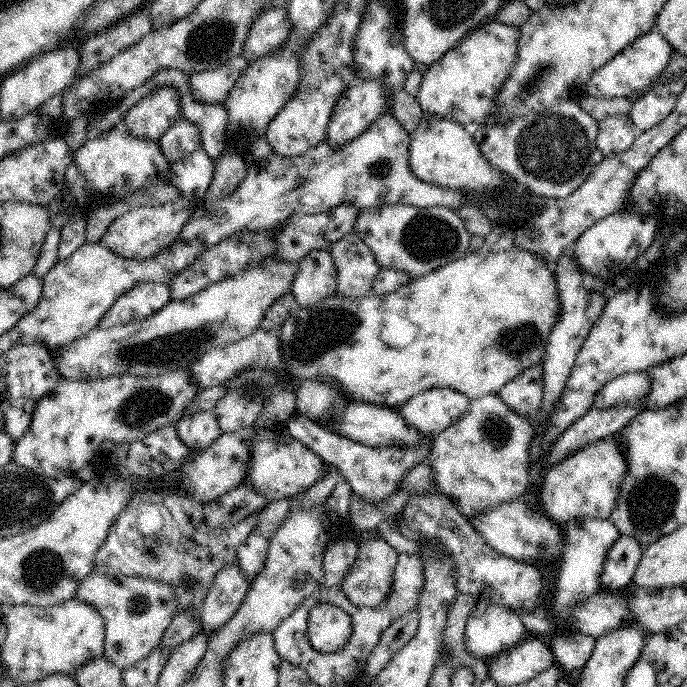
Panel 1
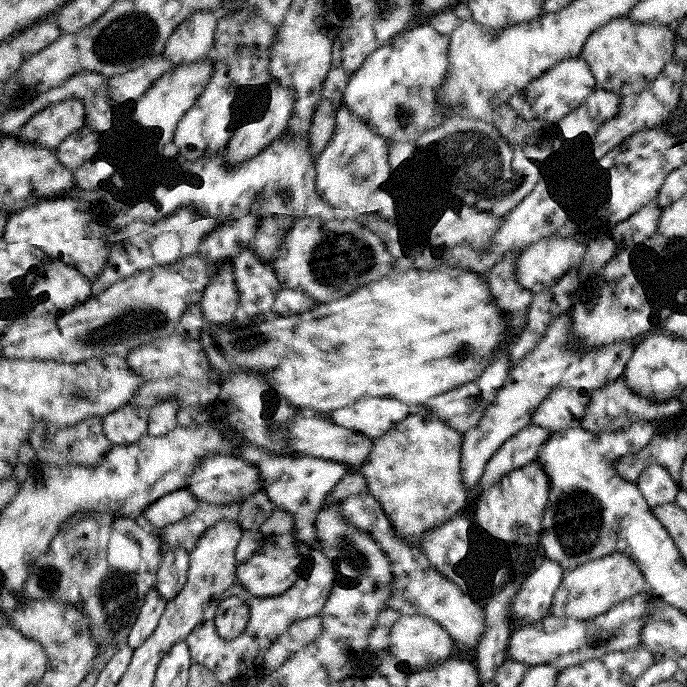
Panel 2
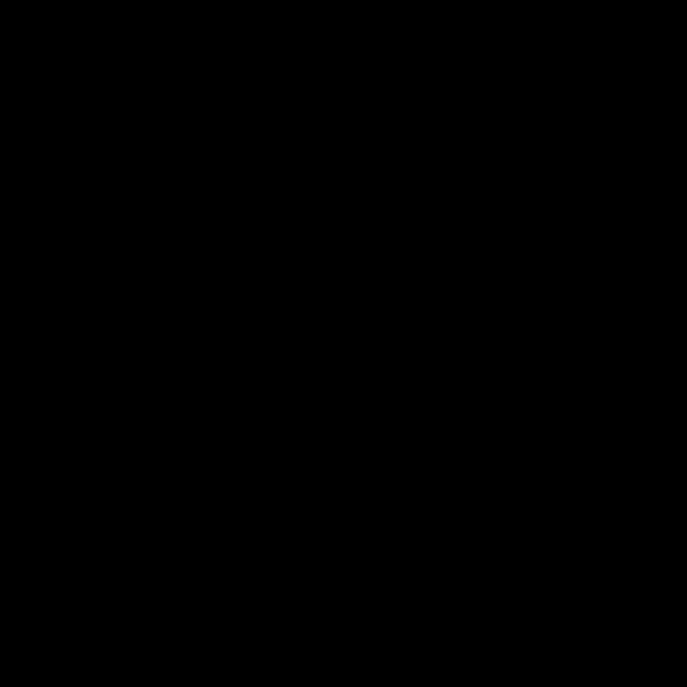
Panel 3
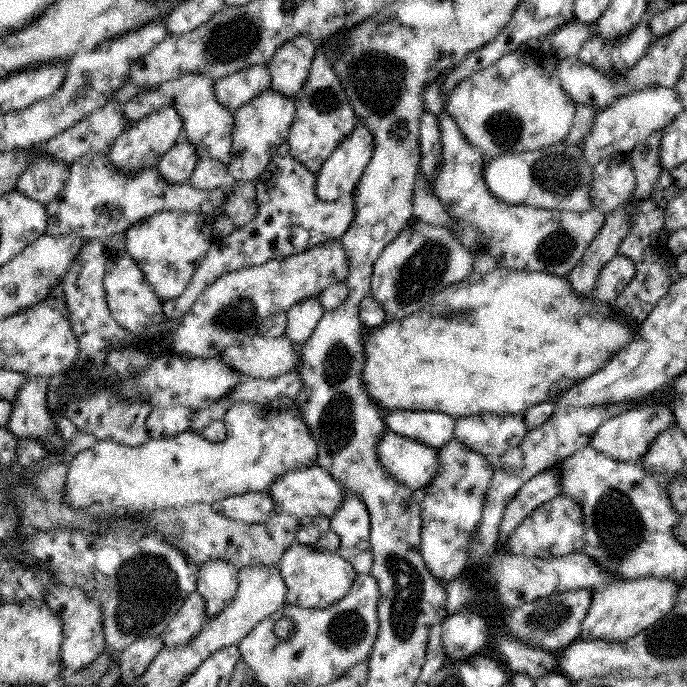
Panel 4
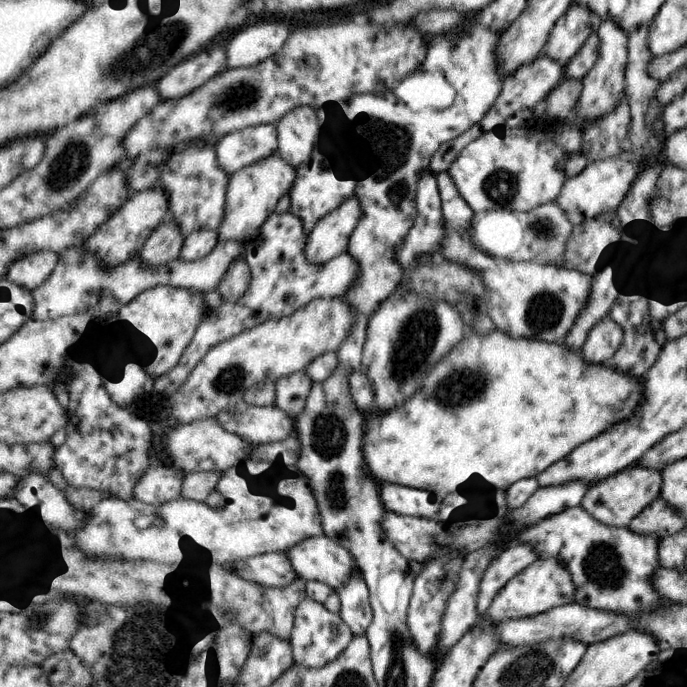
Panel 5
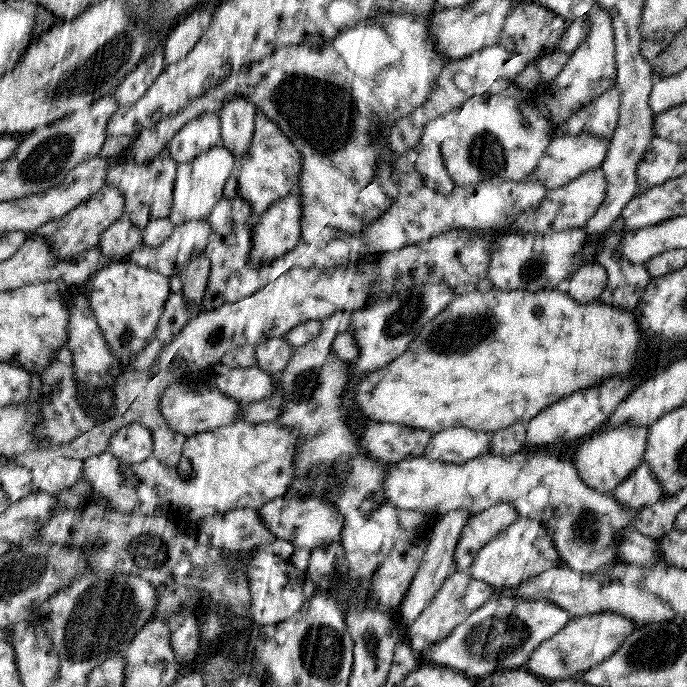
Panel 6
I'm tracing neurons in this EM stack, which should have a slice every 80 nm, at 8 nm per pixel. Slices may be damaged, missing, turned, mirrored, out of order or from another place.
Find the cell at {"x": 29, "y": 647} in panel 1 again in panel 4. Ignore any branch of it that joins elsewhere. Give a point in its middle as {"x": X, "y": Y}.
{"x": 22, "y": 643}

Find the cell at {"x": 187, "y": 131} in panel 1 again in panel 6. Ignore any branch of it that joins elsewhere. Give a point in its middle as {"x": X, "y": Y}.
{"x": 123, "y": 239}

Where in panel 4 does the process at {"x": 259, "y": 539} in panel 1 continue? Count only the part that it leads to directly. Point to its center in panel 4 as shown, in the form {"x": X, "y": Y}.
{"x": 219, "y": 582}

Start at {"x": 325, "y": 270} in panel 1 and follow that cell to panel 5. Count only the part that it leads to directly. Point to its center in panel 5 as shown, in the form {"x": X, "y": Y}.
{"x": 293, "y": 394}

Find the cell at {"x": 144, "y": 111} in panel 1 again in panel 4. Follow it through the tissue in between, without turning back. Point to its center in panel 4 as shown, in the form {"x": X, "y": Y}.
{"x": 145, "y": 145}

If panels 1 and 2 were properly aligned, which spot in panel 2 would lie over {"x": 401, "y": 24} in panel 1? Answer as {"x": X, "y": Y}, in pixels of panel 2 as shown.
{"x": 327, "y": 21}

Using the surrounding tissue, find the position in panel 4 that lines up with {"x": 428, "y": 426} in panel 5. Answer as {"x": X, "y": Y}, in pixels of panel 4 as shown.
{"x": 434, "y": 345}

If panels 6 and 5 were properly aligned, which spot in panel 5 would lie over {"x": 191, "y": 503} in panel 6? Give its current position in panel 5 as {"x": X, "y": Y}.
{"x": 229, "y": 543}

